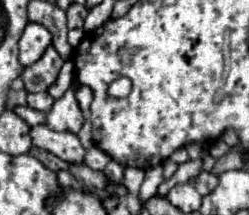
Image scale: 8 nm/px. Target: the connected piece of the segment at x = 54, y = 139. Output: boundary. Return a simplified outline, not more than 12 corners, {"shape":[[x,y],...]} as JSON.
{"shape":[[42,125],[30,129],[36,147],[64,161],[82,163],[80,139]]}

